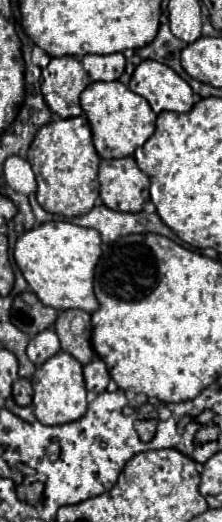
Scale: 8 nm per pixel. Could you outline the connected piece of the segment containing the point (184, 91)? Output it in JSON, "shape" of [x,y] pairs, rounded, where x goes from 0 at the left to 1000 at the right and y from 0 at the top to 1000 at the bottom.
{"shape":[[[640,117],[590,146],[586,170],[649,186],[694,216],[847,216],[874,201],[856,163],[721,117]]]}

